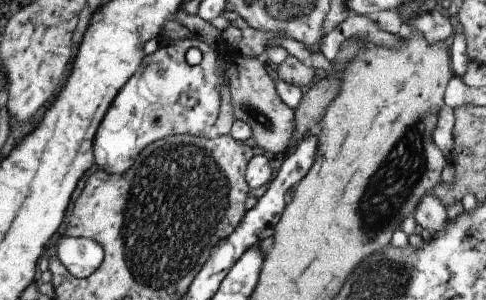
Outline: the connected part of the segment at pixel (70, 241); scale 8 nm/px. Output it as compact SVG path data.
M61 236L54 245L54 252L61 268L76 278L91 275L104 256L96 241L81 236Z

